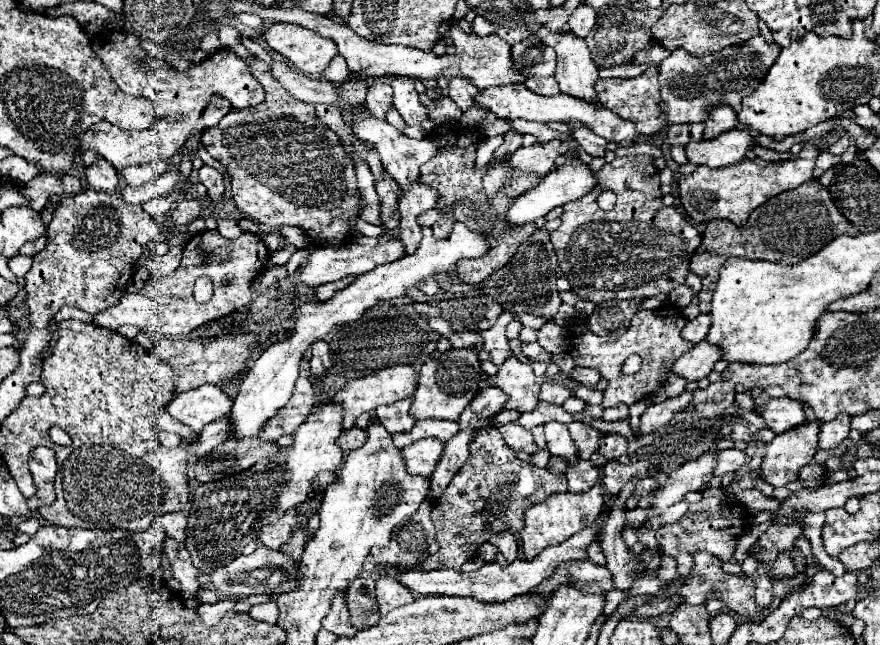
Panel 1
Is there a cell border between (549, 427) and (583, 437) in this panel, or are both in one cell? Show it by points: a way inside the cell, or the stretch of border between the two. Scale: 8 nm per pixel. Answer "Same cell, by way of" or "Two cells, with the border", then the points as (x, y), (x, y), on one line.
Two cells, with the border (567, 425), (570, 436), (572, 437), (574, 444), (576, 445), (577, 455), (579, 459)

